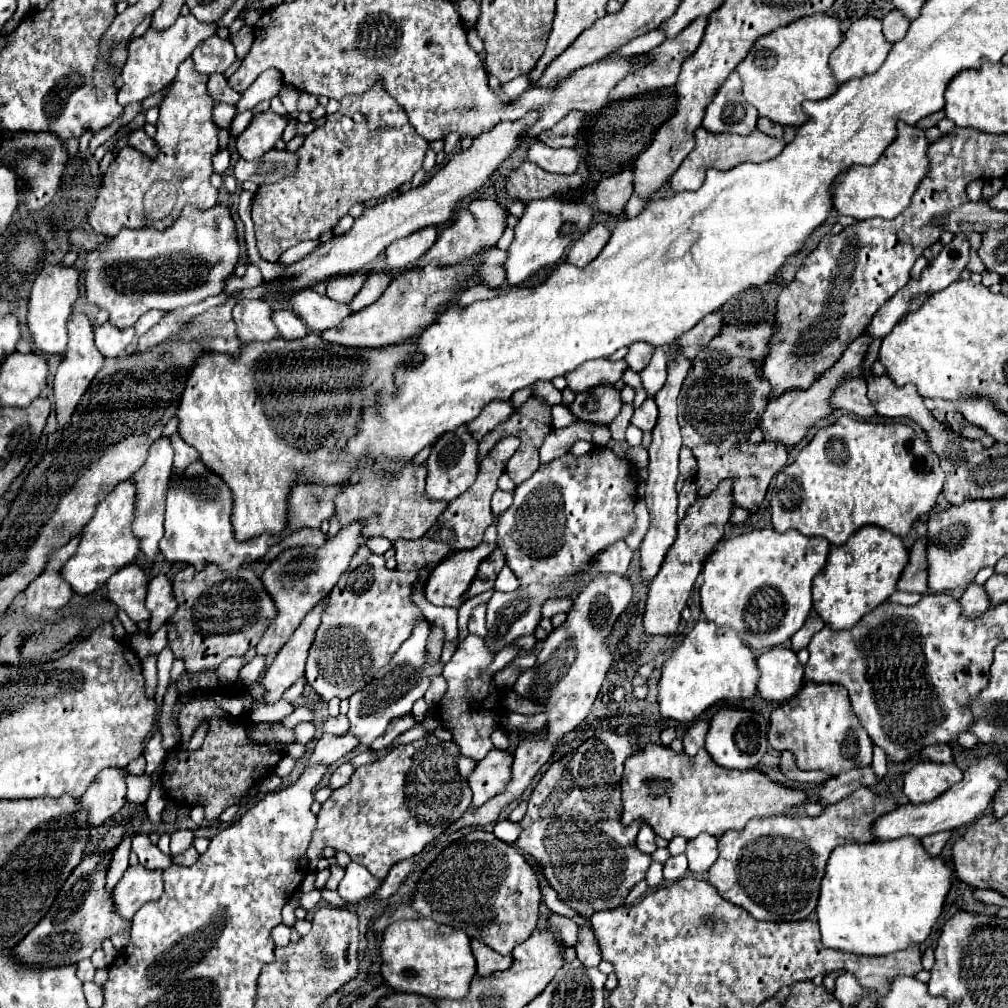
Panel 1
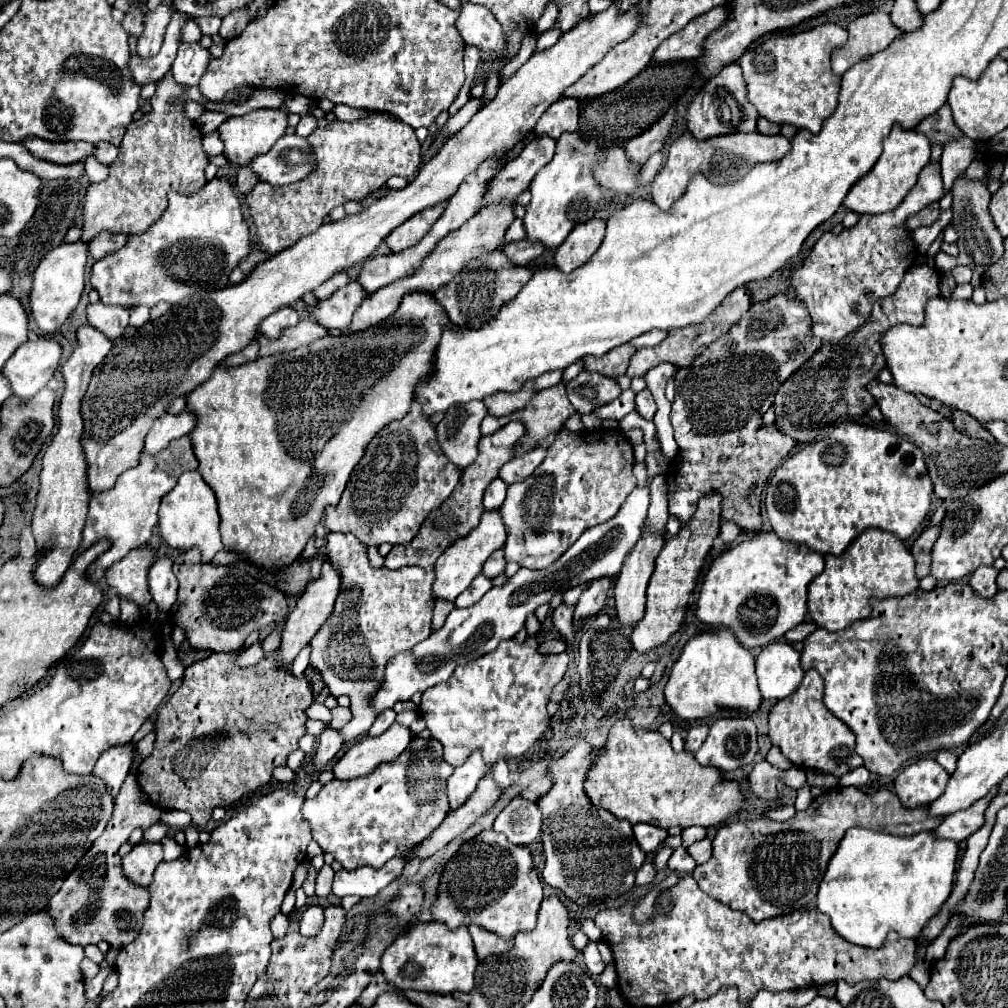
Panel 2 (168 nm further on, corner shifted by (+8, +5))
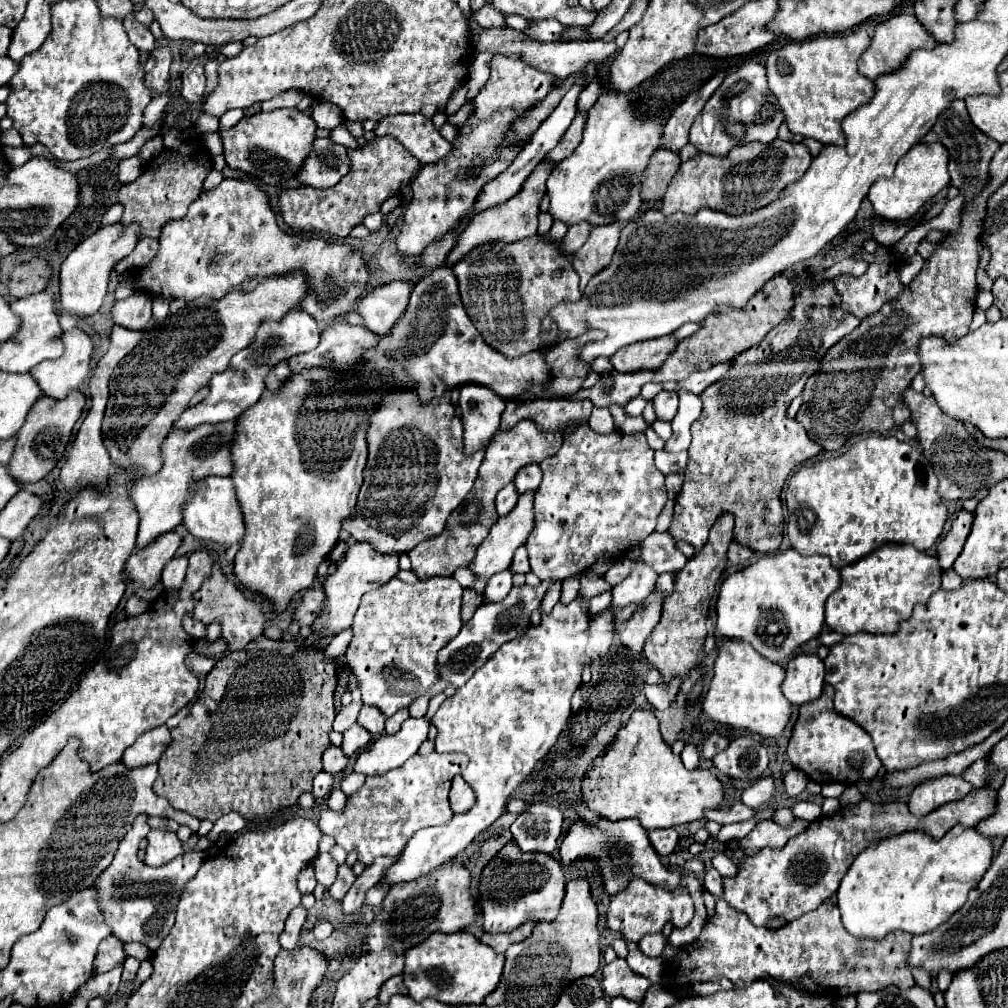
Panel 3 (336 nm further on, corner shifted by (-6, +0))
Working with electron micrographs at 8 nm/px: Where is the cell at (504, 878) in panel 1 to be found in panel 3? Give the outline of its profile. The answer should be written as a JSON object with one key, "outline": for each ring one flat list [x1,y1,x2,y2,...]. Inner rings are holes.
{"outline":[[507,842,503,850,483,868,479,880,479,908,483,916,483,932,511,932,527,920,555,920,565,896,565,876,561,864,541,852,523,852,515,842]]}

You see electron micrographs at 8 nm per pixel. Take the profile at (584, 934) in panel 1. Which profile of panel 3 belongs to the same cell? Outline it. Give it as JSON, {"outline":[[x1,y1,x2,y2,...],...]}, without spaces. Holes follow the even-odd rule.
{"outline":[[615,958,613,962,605,964,601,986,603,986,603,992,607,996,619,996,621,994,621,996,627,996,631,1000,635,998,641,1002,647,988,651,986,651,982,645,976,631,972,623,958]]}

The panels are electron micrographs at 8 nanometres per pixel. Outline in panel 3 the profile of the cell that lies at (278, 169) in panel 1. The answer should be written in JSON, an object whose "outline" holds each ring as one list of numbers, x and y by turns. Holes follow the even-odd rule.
{"outline":[[315,138,311,154,303,162,303,168,295,174,301,184,313,188,331,188,349,172,347,148,333,144,329,138]]}

